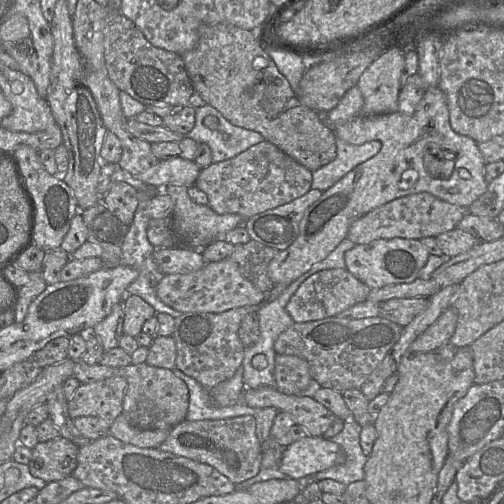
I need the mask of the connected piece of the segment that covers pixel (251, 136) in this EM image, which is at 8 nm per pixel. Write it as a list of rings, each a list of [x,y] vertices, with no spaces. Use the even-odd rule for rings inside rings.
[[[209,104],[196,108],[195,117],[195,126],[186,136],[198,144],[207,144],[211,149],[213,163],[233,158],[251,146],[265,141],[260,133],[233,125]],[[208,115],[218,119],[217,130],[204,126],[203,120]]]

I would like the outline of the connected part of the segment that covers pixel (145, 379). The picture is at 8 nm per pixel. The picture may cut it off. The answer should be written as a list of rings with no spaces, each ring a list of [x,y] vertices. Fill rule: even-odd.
[[[76,361],[73,376],[81,383],[91,383],[113,376],[122,376],[127,380],[127,389],[123,400],[122,415],[139,429],[171,429],[186,420],[189,407],[189,391],[186,383],[166,368],[154,367],[146,362],[129,364],[123,367],[105,366],[100,363],[88,365]]]

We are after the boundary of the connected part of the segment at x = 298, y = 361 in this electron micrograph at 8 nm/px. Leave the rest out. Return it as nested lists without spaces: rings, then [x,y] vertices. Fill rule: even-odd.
[[[276,354],[274,377],[279,392],[295,396],[301,396],[312,380],[307,360],[295,355]]]

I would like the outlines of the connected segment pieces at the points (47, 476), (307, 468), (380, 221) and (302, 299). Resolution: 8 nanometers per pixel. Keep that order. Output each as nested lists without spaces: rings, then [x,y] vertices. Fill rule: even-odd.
[[[60,436],[38,442],[28,463],[30,473],[46,483],[62,480],[77,467],[79,446]]]
[[[307,436],[284,448],[278,469],[289,479],[301,479],[344,464],[344,449],[323,437]]]
[[[428,192],[410,194],[387,202],[355,220],[349,227],[347,238],[359,245],[370,243],[376,239],[420,240],[425,237],[436,237],[454,229],[469,213],[468,208],[451,204]]]
[[[346,268],[321,270],[308,277],[293,294],[286,311],[296,323],[321,320],[336,316],[343,310],[366,300],[371,288],[352,275]]]

